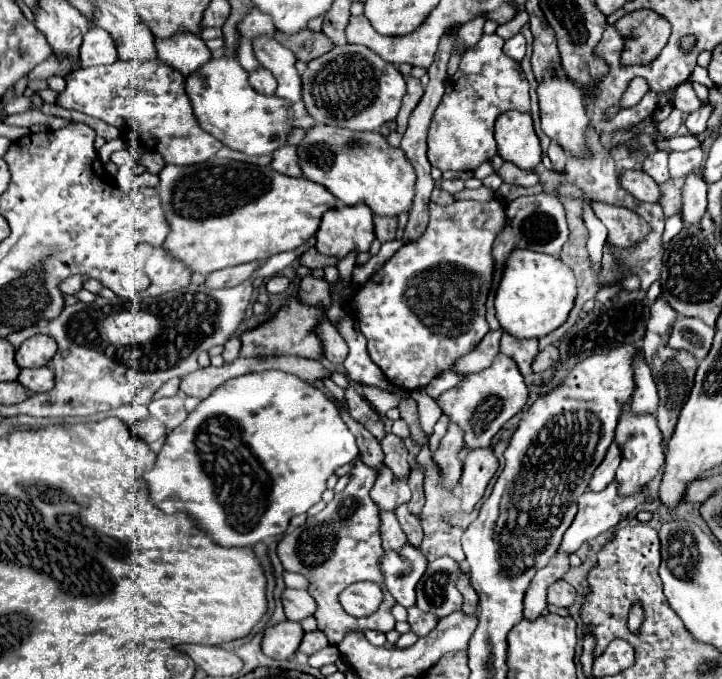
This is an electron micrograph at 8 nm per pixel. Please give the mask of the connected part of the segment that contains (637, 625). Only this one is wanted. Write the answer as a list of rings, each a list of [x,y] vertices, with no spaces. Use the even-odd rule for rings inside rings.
[[[639,602],[633,604],[632,608],[629,610],[629,630],[636,634],[643,624],[643,608]]]

